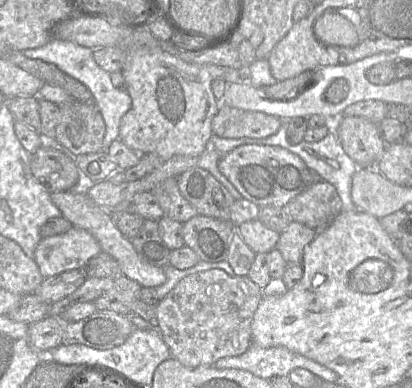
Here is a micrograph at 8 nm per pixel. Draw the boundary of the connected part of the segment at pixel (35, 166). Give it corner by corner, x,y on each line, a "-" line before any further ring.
42,145
31,154
30,168
50,194
70,191
79,180
80,170
75,161
47,145

